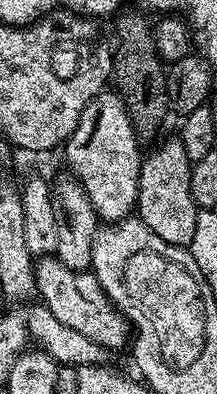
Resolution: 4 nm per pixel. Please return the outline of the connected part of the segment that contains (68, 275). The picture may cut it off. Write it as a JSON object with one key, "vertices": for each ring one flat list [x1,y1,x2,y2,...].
{"vertices":[[54,257,40,258,35,264,35,290,42,306,47,307,61,325,77,329,77,333,89,337,89,341,107,348,111,353,115,353,118,347,128,346,129,324,107,300,107,294,90,270,74,271,61,265,61,261]]}

